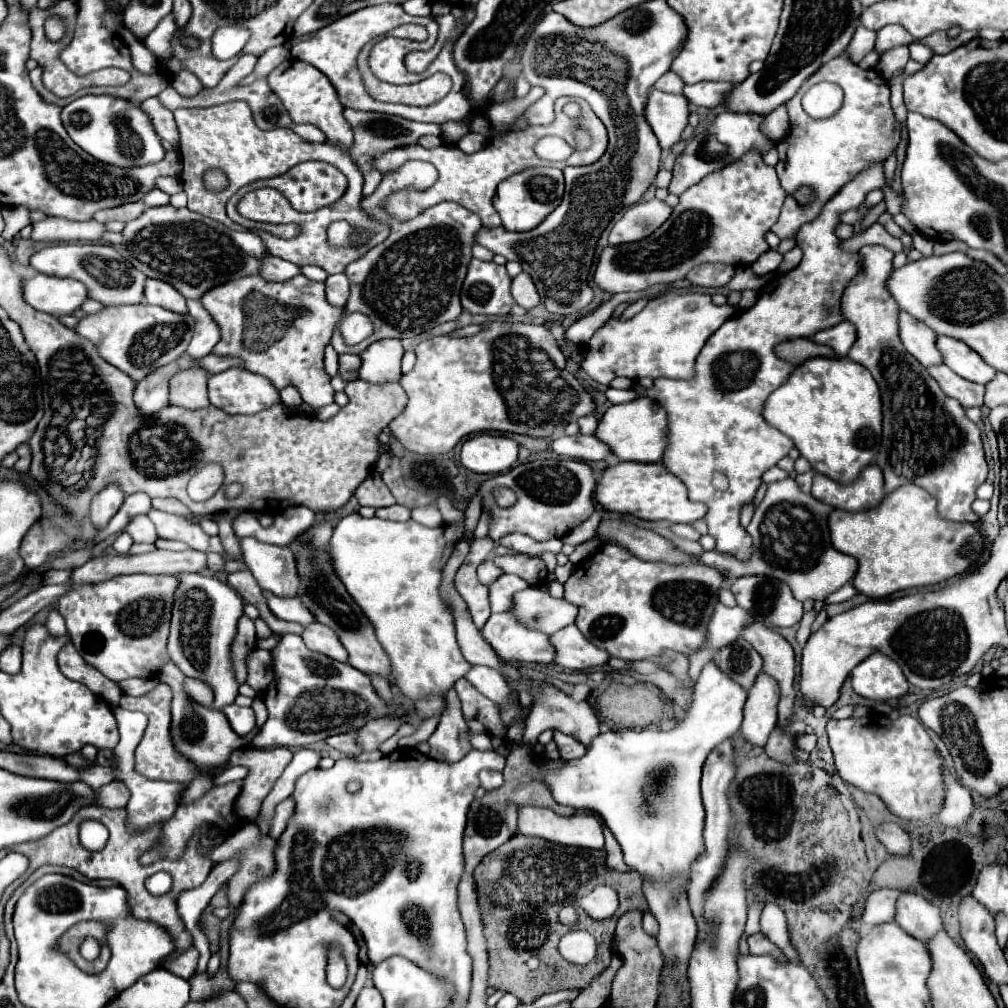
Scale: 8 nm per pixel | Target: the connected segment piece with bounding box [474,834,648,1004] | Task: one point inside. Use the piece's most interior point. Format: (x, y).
(522, 886)

